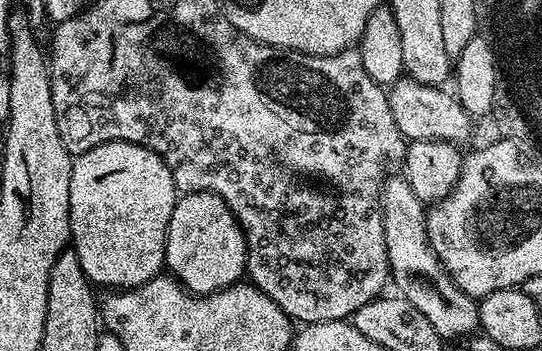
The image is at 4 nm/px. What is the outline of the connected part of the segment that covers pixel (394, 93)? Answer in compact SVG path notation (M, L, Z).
M407 76L392 83L388 90L390 116L394 116L394 124L404 134L405 139L413 142L450 142L464 144L472 134L473 119L460 106L455 93L438 86L418 84Z

